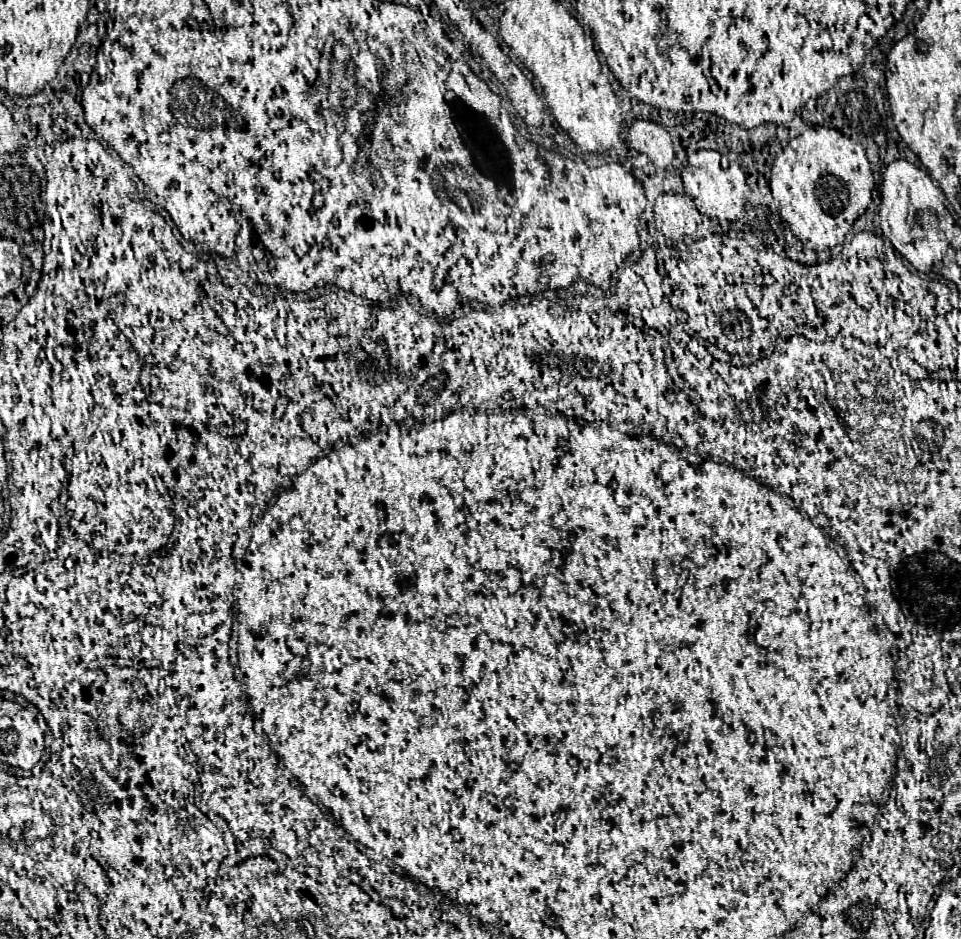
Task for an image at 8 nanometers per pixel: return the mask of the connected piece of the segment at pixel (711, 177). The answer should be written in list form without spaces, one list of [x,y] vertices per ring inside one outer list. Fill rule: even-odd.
[[[699,149],[687,157],[687,165],[683,169],[683,187],[693,207],[703,217],[717,219],[717,221],[733,221],[735,217],[739,217],[743,205],[747,203],[747,195],[749,195],[743,169],[739,165],[731,165],[727,169],[721,167],[719,153],[711,149]]]

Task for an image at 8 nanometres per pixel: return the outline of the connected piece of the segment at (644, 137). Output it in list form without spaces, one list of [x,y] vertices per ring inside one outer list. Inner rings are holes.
[[[633,121],[627,129],[627,143],[637,153],[647,155],[649,161],[659,169],[671,165],[675,157],[671,135],[651,121]]]

